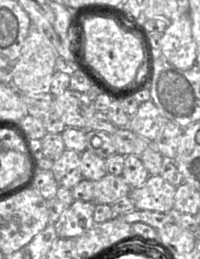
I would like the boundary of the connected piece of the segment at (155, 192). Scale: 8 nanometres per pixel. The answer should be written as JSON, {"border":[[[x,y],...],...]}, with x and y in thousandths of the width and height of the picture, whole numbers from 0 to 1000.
{"border":[[[800,672],[750,676],[705,722],[660,726],[640,761],[685,811],[850,819],[870,807],[880,722]]]}

